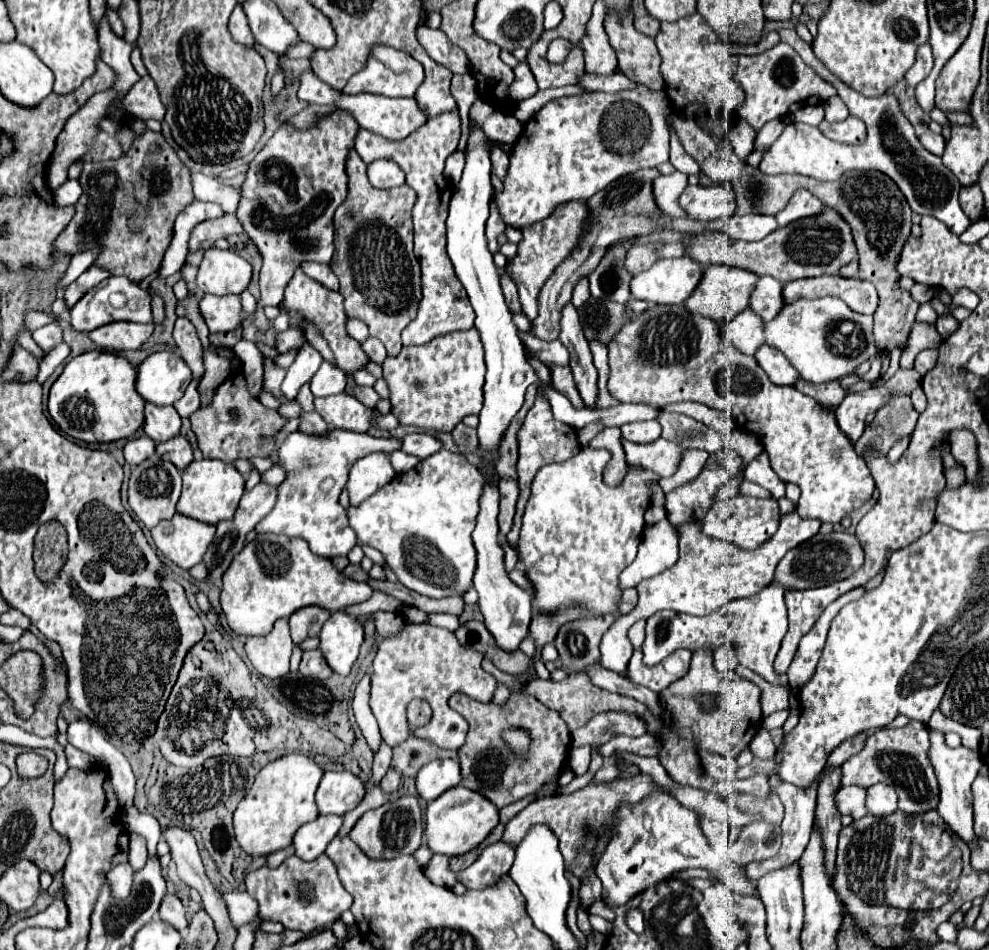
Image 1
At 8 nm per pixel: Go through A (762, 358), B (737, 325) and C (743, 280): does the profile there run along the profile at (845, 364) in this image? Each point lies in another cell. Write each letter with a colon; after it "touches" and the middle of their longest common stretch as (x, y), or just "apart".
A: touches (786, 358)
B: touches (764, 333)
C: apart

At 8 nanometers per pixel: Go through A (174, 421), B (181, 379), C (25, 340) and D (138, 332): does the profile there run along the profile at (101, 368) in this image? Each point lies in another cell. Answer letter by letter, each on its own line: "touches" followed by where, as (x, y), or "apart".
A: touches (143, 414)
B: touches (136, 387)
C: apart
D: touches (113, 351)

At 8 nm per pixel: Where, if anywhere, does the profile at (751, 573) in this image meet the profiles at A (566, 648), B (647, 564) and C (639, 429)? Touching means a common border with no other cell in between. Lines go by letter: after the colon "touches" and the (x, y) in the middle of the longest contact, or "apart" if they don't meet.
A: touches (601, 638)
B: touches (665, 568)
C: apart

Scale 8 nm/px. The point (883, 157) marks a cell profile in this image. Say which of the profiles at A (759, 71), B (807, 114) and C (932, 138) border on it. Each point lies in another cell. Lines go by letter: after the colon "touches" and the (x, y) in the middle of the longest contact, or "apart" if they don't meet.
A: touches (809, 66)
B: touches (803, 122)
C: touches (926, 149)

